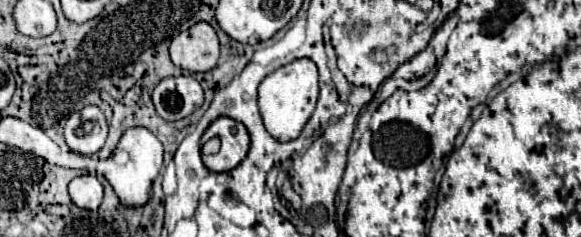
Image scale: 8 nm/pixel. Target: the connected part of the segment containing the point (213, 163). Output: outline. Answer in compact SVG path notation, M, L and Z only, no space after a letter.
M219 117L203 133L203 143L209 141L211 137L221 139L221 149L215 155L203 155L203 163L207 165L207 169L215 173L231 171L247 157L249 133L243 123L231 117Z

